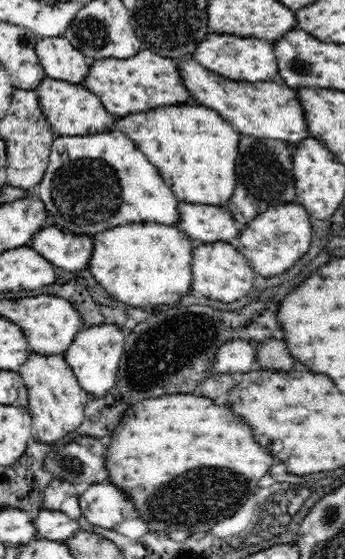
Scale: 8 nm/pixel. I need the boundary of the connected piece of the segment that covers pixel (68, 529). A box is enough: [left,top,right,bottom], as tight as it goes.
[33,510,80,542]

